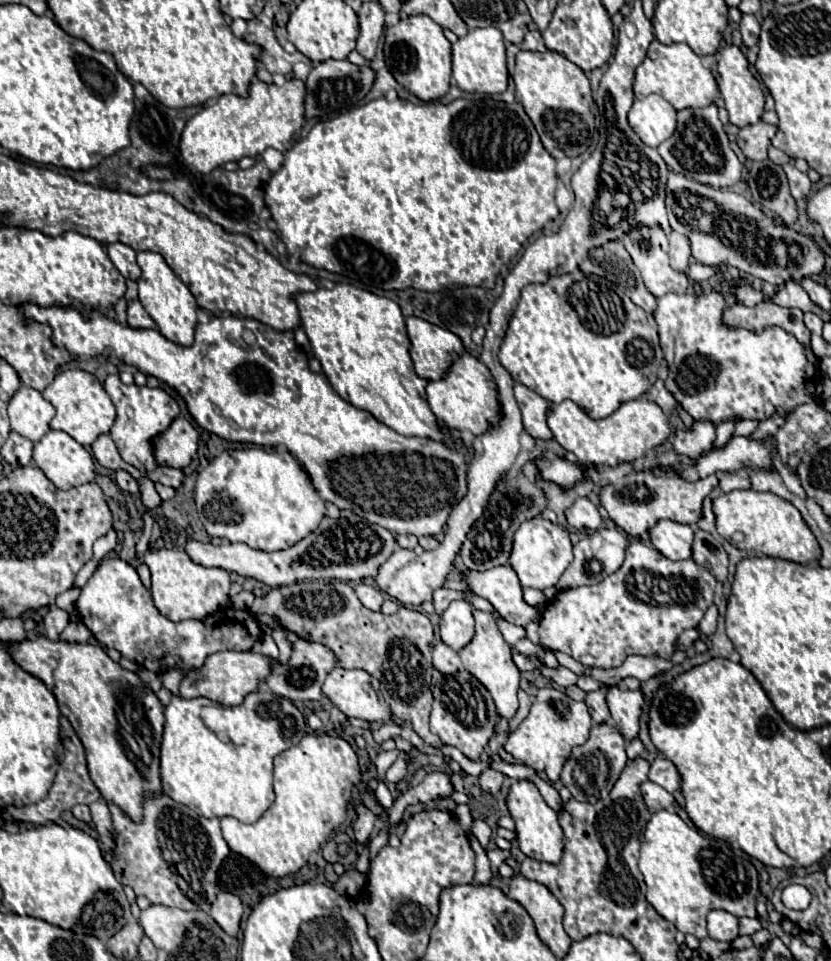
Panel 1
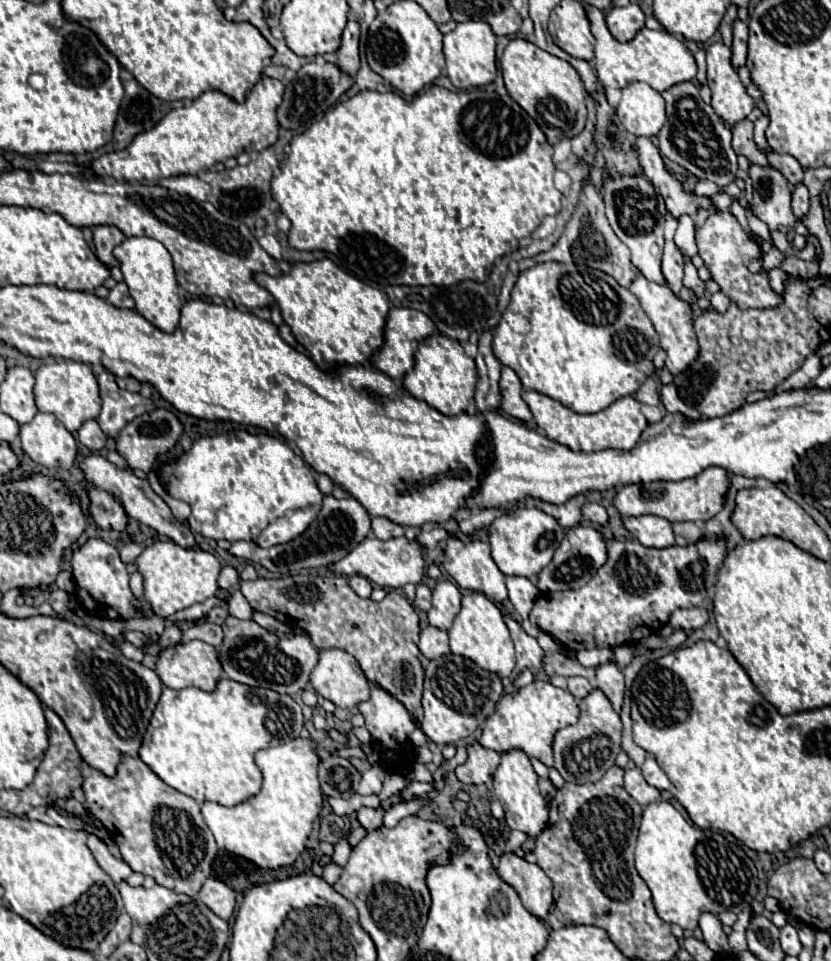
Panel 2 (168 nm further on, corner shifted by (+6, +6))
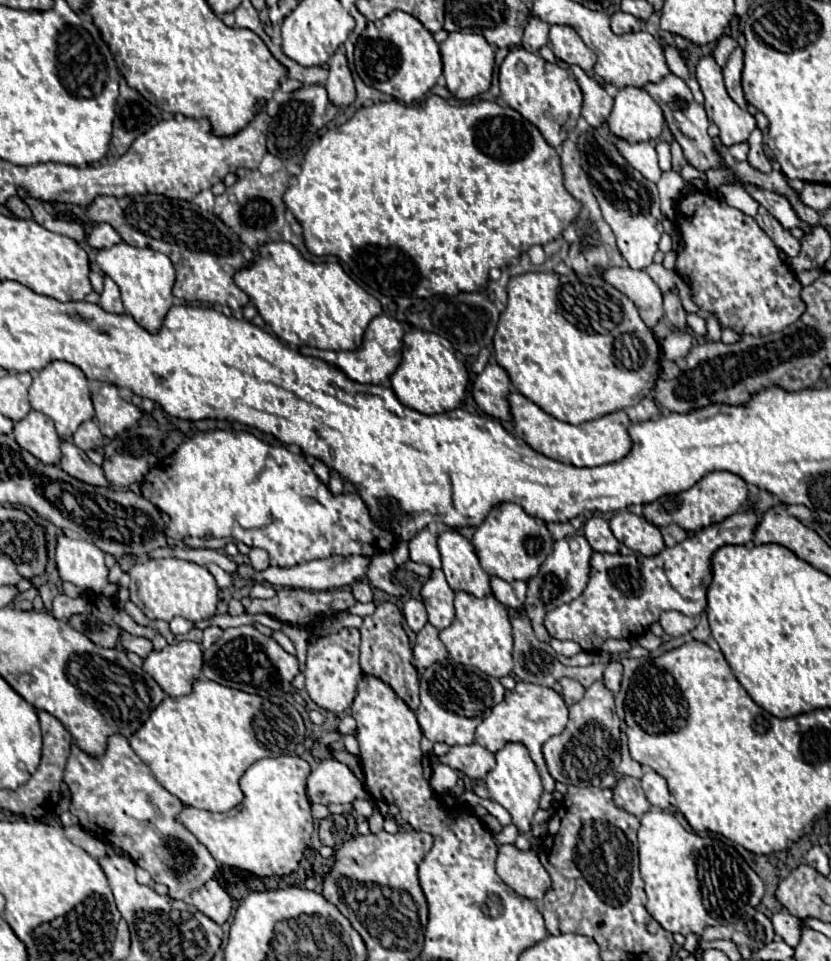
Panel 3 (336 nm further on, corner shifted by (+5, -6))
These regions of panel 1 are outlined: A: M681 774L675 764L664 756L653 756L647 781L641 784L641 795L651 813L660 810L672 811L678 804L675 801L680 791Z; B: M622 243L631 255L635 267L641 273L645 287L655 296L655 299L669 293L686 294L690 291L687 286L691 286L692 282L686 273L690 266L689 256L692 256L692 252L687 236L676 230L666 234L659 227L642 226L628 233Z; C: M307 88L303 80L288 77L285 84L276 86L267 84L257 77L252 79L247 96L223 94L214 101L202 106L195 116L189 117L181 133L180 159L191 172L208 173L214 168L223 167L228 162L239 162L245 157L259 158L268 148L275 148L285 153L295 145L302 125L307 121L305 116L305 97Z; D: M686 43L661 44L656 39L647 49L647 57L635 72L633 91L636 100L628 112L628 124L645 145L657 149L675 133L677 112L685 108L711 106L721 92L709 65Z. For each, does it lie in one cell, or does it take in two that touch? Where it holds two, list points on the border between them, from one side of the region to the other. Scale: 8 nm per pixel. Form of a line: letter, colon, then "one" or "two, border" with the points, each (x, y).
A: two, border (647, 779), (658, 783), (675, 794)
B: two, border (666, 234), (669, 264), (674, 269), (685, 273)
C: one
D: two, border (636, 99), (657, 93), (678, 110)

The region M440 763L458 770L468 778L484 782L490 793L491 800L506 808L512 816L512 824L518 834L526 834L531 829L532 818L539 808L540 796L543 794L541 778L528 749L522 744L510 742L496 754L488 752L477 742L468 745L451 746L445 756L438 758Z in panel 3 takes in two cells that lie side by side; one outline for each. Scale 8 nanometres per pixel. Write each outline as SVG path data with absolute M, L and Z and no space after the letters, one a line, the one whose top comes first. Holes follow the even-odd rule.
M477 742L451 746L448 753L438 759L440 763L460 771L477 782L484 782L489 770L496 767L495 755Z
M510 742L495 754L496 767L489 770L484 784L490 793L491 800L506 808L512 816L512 824L518 834L526 834L531 829L532 818L539 808L540 796L543 794L541 778L528 749L522 744Z

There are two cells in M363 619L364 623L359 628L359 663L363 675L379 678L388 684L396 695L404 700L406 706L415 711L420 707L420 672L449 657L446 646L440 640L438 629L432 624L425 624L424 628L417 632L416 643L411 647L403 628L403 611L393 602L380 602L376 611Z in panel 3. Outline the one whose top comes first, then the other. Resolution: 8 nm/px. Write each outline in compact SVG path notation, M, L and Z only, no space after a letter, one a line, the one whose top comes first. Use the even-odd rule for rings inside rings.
M380 602L376 611L363 618L359 628L361 644L359 646L359 663L363 675L379 678L388 684L410 710L420 707L419 689L420 672L417 671L413 661L413 647L409 637L404 631L403 611L393 602Z
M429 623L417 632L416 643L412 647L413 661L418 672L449 657L446 646L440 640L438 629Z

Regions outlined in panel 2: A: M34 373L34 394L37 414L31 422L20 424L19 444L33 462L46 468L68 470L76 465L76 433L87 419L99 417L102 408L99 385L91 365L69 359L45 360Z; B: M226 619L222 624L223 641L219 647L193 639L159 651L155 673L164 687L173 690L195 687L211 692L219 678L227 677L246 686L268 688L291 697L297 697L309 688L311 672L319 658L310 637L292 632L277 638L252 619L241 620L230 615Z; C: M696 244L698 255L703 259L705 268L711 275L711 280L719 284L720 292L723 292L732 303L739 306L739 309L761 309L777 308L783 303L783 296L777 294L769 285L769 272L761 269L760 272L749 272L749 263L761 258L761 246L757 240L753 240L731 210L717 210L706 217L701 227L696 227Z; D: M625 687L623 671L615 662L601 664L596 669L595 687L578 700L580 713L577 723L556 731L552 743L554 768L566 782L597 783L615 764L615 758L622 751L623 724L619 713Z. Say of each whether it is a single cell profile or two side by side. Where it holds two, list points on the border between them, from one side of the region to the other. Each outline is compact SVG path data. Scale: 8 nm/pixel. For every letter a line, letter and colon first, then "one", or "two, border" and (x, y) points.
A: two, border (38, 411), (42, 410), (51, 413), (74, 436)
B: two, border (216, 647), (215, 653), (224, 676)
C: one
D: two, border (595, 686), (602, 691), (618, 713)

